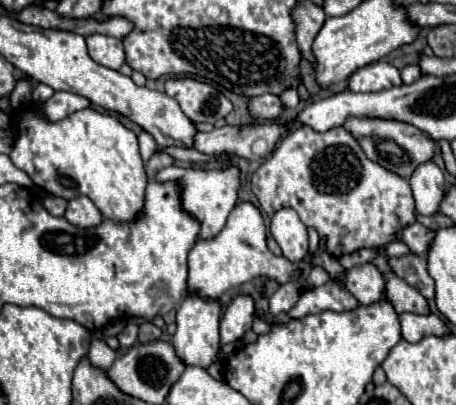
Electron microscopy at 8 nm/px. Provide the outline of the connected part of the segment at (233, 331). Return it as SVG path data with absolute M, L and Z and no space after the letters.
M246 295L236 297L224 311L224 317L220 319L220 343L226 345L238 341L252 327L252 319L254 319L254 301Z

